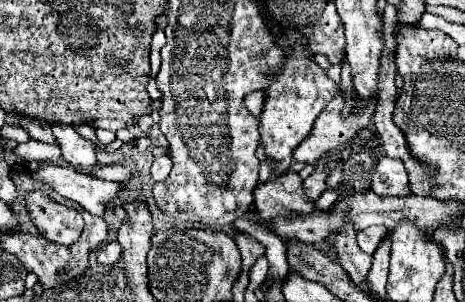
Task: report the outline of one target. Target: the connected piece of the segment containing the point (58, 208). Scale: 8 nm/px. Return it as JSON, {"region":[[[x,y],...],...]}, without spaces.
{"region":[[[42,191],[28,193],[26,205],[34,225],[46,239],[54,243],[70,245],[80,237],[84,229],[84,221],[76,209],[50,201],[50,197],[44,195]]]}

